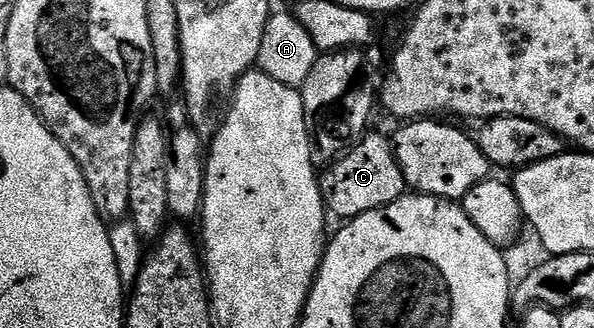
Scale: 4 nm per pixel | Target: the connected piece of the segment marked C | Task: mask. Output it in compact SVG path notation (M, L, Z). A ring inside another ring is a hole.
M367 134L365 139L361 139L358 144L353 147L347 155L343 155L341 159L335 159L329 164L330 167L320 179L322 188L322 200L326 203L327 212L331 216L339 215L342 221L349 221L360 217L364 213L368 213L372 209L380 209L384 205L388 205L392 201L396 201L402 195L407 194L406 178L402 175L400 165L394 156L394 145L389 138L386 139L382 135Z

